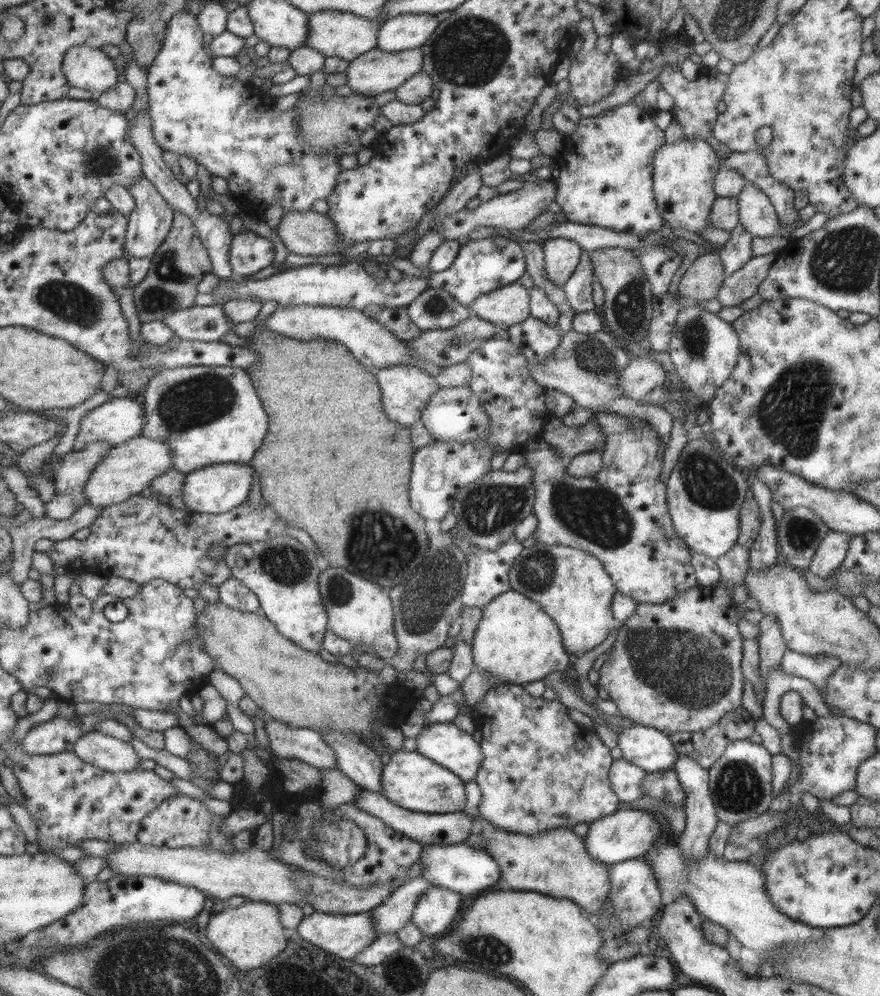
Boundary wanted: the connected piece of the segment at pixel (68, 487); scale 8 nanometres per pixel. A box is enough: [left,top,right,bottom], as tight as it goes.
[40,442,110,520]

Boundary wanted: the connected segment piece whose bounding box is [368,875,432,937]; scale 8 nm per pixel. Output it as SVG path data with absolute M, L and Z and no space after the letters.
M418 875L397 886L383 902L368 910L374 922L374 934L377 937L393 934L405 926L410 920L413 905L429 887L432 887L432 884L424 876Z

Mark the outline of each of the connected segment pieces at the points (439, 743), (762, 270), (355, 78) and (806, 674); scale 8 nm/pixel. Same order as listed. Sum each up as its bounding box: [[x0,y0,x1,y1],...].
[[415,723,482,782],[715,253,776,307],[345,48,421,95],[778,649,840,691]]

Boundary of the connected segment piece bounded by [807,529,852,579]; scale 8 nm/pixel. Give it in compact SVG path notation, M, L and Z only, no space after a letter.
M828 529L824 538L817 545L817 550L815 550L807 570L819 578L827 578L843 563L851 538L847 534Z

